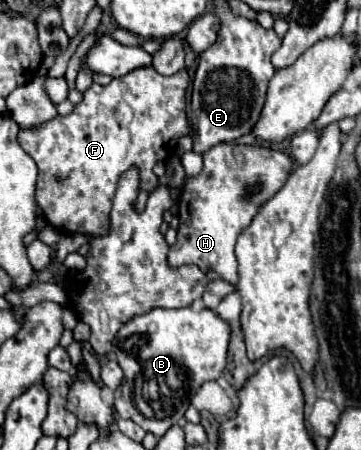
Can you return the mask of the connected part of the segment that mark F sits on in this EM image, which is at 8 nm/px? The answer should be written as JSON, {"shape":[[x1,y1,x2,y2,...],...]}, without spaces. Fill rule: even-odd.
{"shape":[[152,66,138,68,126,76,112,78,108,86,92,84,84,92,82,102,74,106,72,114,56,116,54,120,34,130,20,130,18,134,20,146,38,164,36,202,40,204,48,224,56,232,86,234,92,238,106,236,110,230,108,222,118,180,130,168,138,168,140,190,152,192,160,184,158,176,152,172,154,164,168,160,174,154,178,140,190,132,186,118,186,88,188,88,186,70,174,76,162,76]]}

